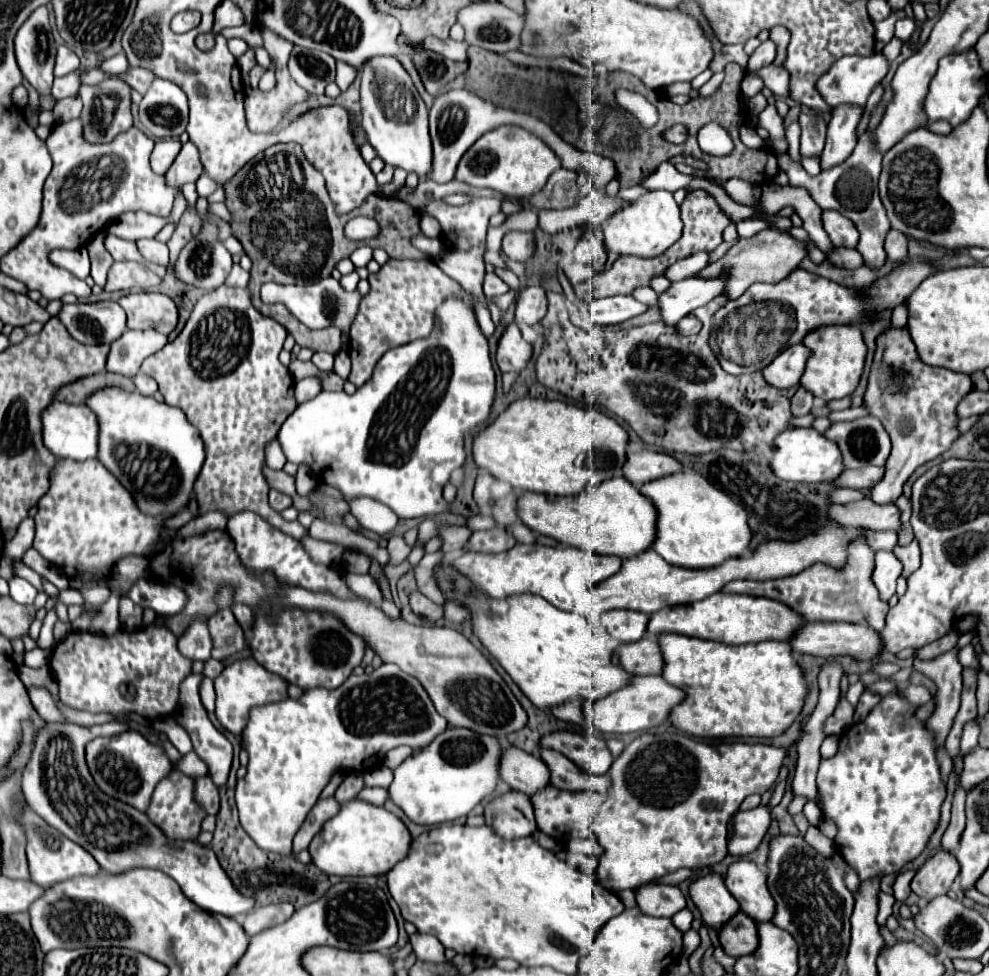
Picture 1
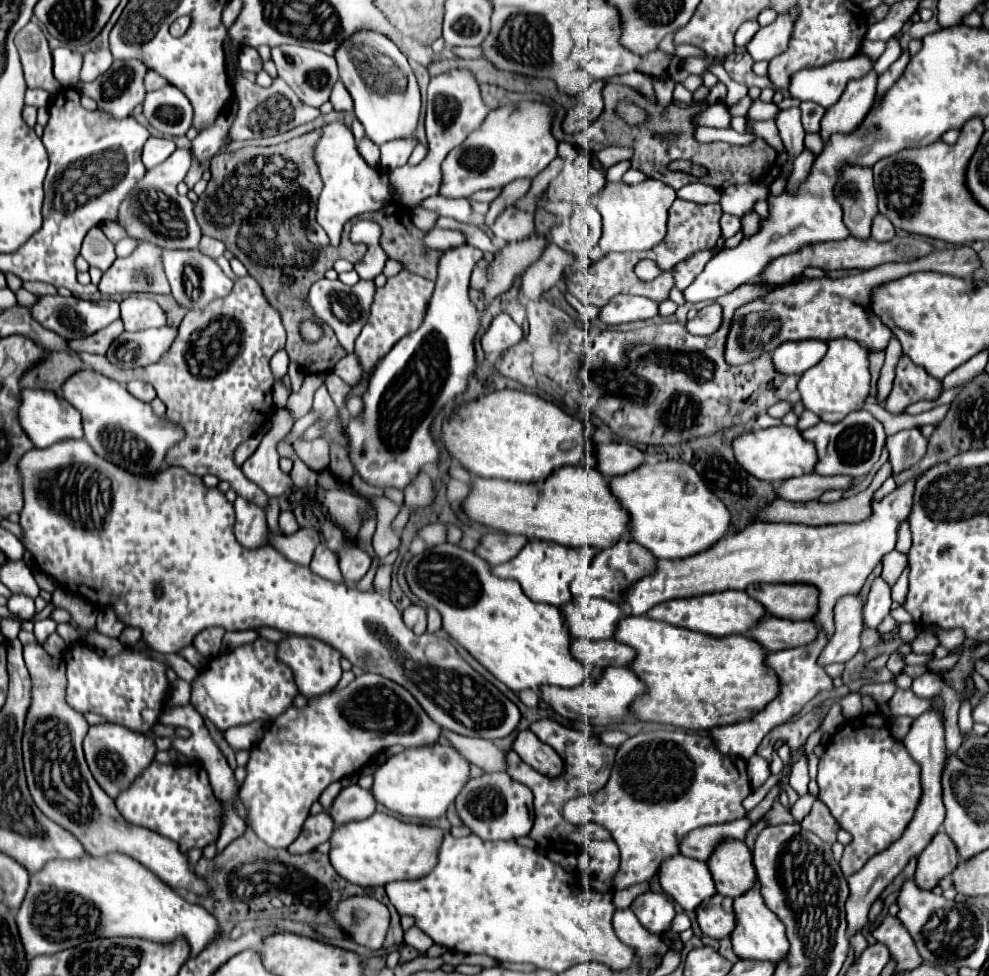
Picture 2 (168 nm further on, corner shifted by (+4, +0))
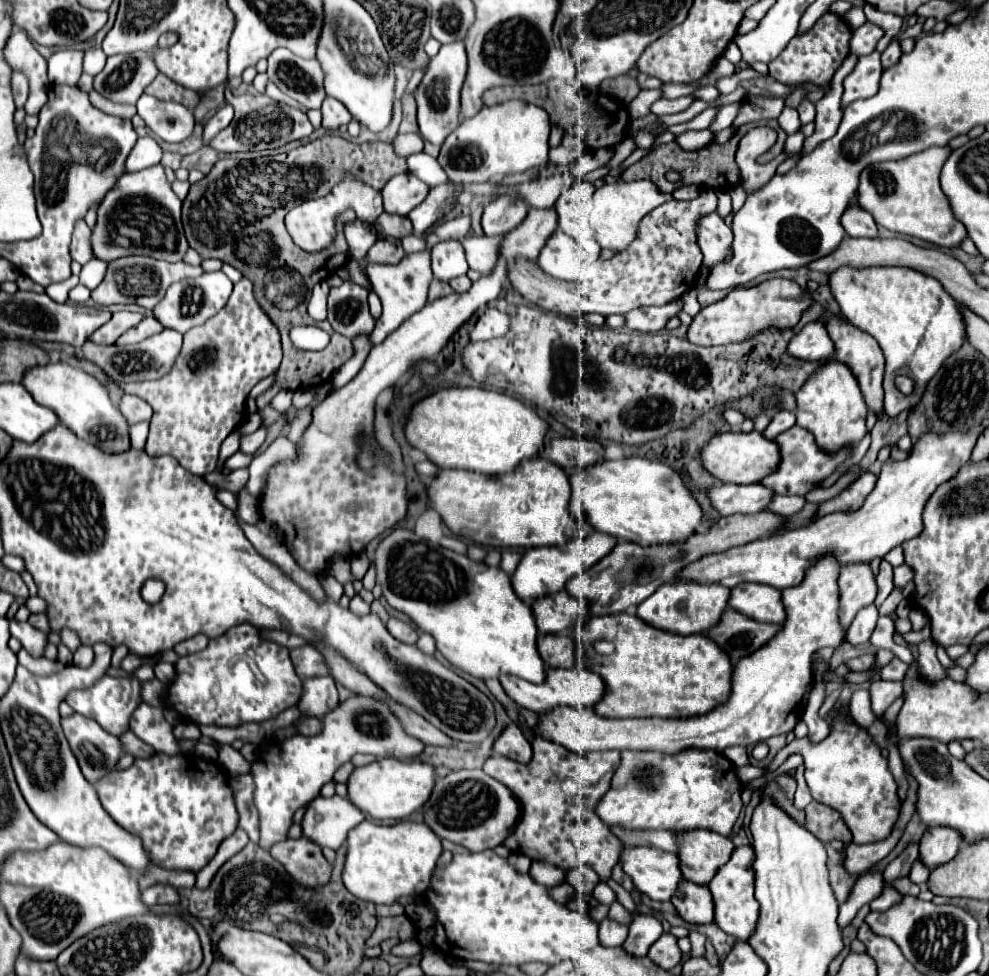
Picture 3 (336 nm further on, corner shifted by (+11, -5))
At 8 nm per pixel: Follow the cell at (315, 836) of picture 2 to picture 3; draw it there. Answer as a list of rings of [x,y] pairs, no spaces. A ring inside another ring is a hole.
[[[306,837],[286,839],[270,847],[270,855],[284,865],[288,875],[296,879],[302,887],[322,887],[328,885],[332,865],[324,859],[320,847]]]

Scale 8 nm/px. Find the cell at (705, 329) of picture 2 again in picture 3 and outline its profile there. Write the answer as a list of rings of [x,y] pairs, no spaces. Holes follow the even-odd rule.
[[[776,277],[756,287],[736,287],[724,299],[710,307],[704,307],[694,317],[688,329],[688,341],[696,345],[728,345],[748,341],[768,329],[790,329],[800,321],[802,313],[812,307],[812,303],[812,295],[802,291],[802,287],[790,279]]]

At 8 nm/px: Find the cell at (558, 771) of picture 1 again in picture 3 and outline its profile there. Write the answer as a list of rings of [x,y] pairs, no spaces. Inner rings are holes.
[[[516,723],[508,725],[496,737],[492,751],[494,751],[494,755],[502,755],[502,757],[508,757],[508,759],[514,759],[520,763],[528,763],[532,759],[532,747]]]

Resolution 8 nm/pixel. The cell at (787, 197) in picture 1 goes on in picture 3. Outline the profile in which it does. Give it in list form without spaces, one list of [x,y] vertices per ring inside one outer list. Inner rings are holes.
[[[848,55],[846,61],[842,63],[842,67],[836,71],[836,75],[832,77],[832,91],[828,91],[828,95],[824,95],[824,99],[820,99],[820,103],[816,103],[816,131],[812,137],[808,137],[804,141],[804,155],[810,153],[818,143],[830,139],[832,135],[836,135],[838,125],[842,121],[842,107],[840,107],[840,99],[842,99],[842,81],[844,77],[854,69],[858,57],[856,55]]]

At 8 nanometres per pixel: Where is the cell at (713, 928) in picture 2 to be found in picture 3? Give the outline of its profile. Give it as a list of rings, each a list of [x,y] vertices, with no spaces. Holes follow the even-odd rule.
[[[684,879],[684,883],[680,883],[676,895],[672,897],[672,905],[688,923],[710,923],[714,919],[712,893],[708,887],[700,887],[692,881]]]

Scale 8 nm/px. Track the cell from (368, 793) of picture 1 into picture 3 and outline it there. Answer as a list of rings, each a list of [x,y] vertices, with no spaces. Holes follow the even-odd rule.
[[[316,797],[308,803],[302,819],[302,835],[320,847],[340,849],[348,831],[364,821],[364,813],[346,797]]]

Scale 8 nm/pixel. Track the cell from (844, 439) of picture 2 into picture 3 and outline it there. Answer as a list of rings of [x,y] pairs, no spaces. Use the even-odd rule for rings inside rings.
[[[794,425],[792,429],[780,433],[778,437],[774,437],[774,443],[780,447],[780,463],[778,463],[776,471],[772,475],[768,475],[768,479],[762,479],[760,483],[764,487],[772,489],[776,495],[806,495],[822,479],[832,475],[836,471],[836,467],[844,459],[848,459],[850,451],[852,451],[852,449],[844,449],[842,453],[836,453],[836,455],[822,453],[820,447],[814,443],[812,433],[808,433],[806,429],[802,429],[798,425]]]

